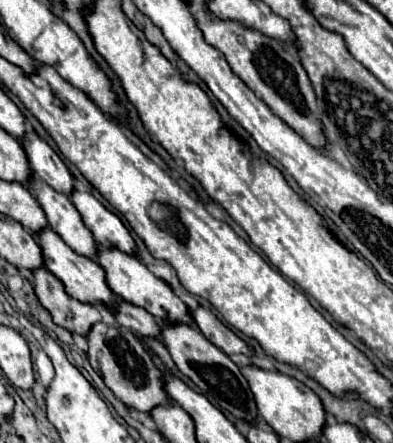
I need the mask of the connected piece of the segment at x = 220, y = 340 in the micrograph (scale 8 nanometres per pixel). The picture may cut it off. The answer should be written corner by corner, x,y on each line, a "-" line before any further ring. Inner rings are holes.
198,307
196,311
192,311
192,319
198,325
198,329
206,335
208,341
212,341
218,349
222,349
226,355
246,355
248,359
254,357
254,349
240,339
238,335
234,335
222,321
218,321
208,309

